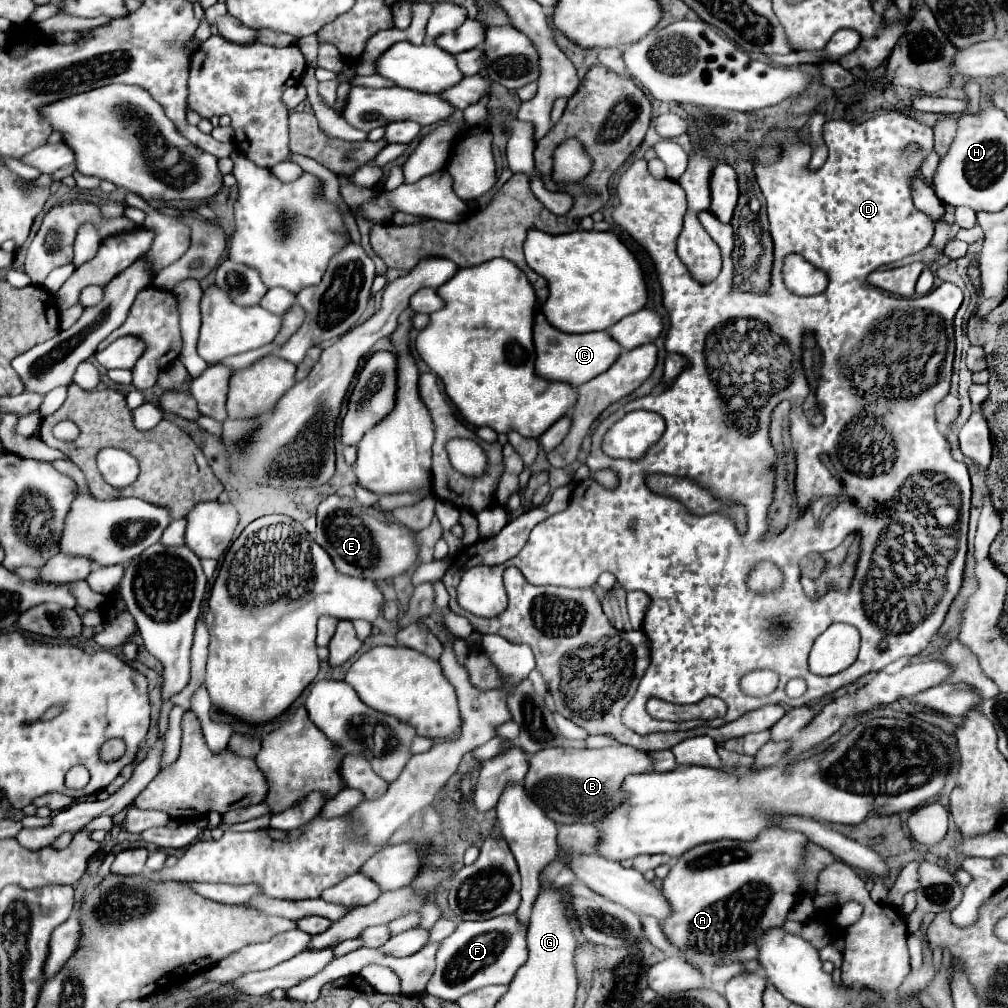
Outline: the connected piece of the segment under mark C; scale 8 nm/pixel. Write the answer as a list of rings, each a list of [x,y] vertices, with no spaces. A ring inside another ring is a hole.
[[[539,314],[535,320],[535,348],[537,348],[537,362],[535,362],[537,374],[541,378],[569,382],[575,388],[609,370],[611,364],[623,352],[623,348],[605,330],[589,334],[565,334],[553,328],[543,314]]]

